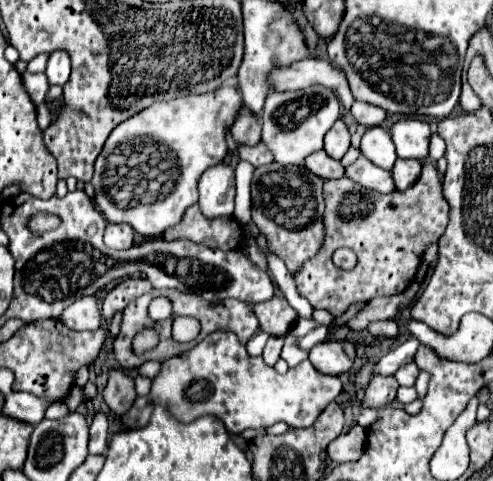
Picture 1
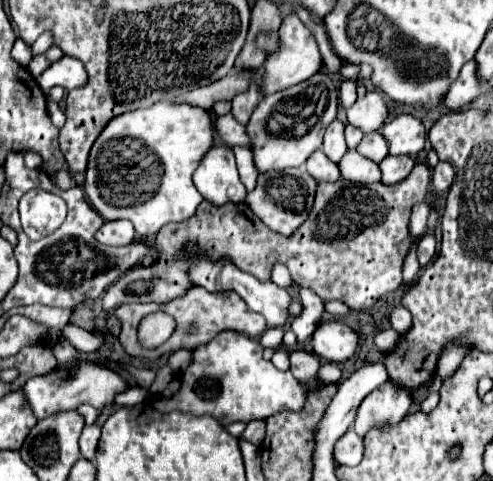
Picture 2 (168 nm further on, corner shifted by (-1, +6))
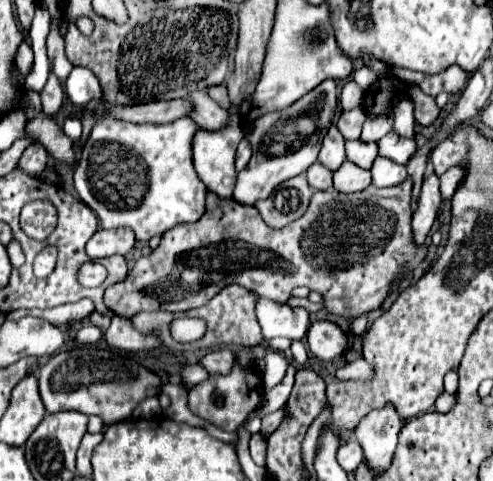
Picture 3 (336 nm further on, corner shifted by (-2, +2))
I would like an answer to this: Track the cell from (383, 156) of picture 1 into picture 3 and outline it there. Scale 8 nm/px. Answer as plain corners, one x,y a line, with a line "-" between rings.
346,140
346,158
356,166
368,170
378,156
378,146
362,140

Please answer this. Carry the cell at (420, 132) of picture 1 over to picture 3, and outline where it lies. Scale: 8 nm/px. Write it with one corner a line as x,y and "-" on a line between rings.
390,132
390,134
386,134
386,138
378,140
378,156
390,158
398,164
406,164
410,160
410,156
414,154
414,148
418,148
416,140
400,138
396,132

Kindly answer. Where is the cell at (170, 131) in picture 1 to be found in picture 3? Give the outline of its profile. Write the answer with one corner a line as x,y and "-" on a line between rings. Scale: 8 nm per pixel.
110,118
110,122
96,122
92,126
74,170
74,188
78,198
96,212
100,228
128,226
134,230
136,240
148,242
152,236
164,234
176,224
202,218
206,186
194,170
190,154
190,140
196,130
198,126
190,118
178,118
170,124
126,124

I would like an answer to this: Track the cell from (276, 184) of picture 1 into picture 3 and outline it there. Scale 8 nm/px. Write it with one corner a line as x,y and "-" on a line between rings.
300,174
280,184
266,200
256,202
256,208
270,228
284,228
306,212
310,196
312,190
306,176

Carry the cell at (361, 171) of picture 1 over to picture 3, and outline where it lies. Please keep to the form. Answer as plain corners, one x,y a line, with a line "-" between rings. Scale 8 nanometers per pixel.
348,160
334,172
334,188
344,194
360,192
370,184
370,170
362,170

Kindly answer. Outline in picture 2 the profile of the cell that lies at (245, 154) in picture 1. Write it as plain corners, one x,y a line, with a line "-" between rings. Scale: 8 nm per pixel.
231,114
217,118
215,128
217,128
217,134
221,136
221,140
227,146
231,146
231,148
233,146
247,146
247,148
251,148
251,140
245,132
245,126
241,126

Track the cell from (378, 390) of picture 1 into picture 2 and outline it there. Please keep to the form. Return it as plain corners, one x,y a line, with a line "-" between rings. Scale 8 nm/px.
387,380
371,394
367,394
367,398
361,402
353,422
353,430
359,436
365,436
373,426
397,424
399,418
409,412
411,402
413,400
409,390
395,386
391,380

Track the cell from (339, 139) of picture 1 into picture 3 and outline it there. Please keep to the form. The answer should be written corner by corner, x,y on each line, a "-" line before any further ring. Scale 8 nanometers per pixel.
332,124
330,130
328,130
328,134
322,140
318,162
322,162
328,170
336,170
338,166
342,166
344,160
346,160
346,154
344,154
344,138
338,132
338,128

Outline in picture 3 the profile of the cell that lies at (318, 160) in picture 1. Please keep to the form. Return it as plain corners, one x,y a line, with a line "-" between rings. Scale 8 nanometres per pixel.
320,162
312,164
310,170
306,172
308,176
308,184
314,190
330,190
332,188
332,172
326,170
326,166
322,166

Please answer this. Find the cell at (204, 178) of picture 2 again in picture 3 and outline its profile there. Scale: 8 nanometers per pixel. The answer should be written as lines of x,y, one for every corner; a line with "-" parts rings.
230,114
226,126
220,128
220,132
208,132
204,128
198,128
198,132
194,134
194,140
192,140
194,168
196,168
196,172
200,176
200,180
206,184
206,188
212,190
214,194
222,196
222,198
232,196
234,182
236,182
234,154
236,154
236,146
238,146
238,142
242,138
244,138
244,128
242,128
242,122
240,122
238,114

